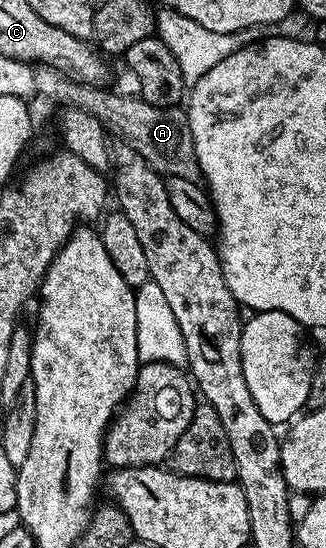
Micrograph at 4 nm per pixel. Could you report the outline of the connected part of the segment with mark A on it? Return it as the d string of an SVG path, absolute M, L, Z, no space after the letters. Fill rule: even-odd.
M48 65L38 66L34 70L36 77L36 94L41 98L48 97L51 101L60 101L60 106L75 106L85 110L89 115L96 116L103 126L115 128L119 132L118 140L122 144L133 147L153 171L166 179L180 177L193 182L200 180L201 174L197 163L197 151L193 147L193 135L189 131L189 119L182 108L170 105L161 107L149 103L143 97L132 95L122 97L119 93L107 93L106 88L85 85L70 81L61 71Z

